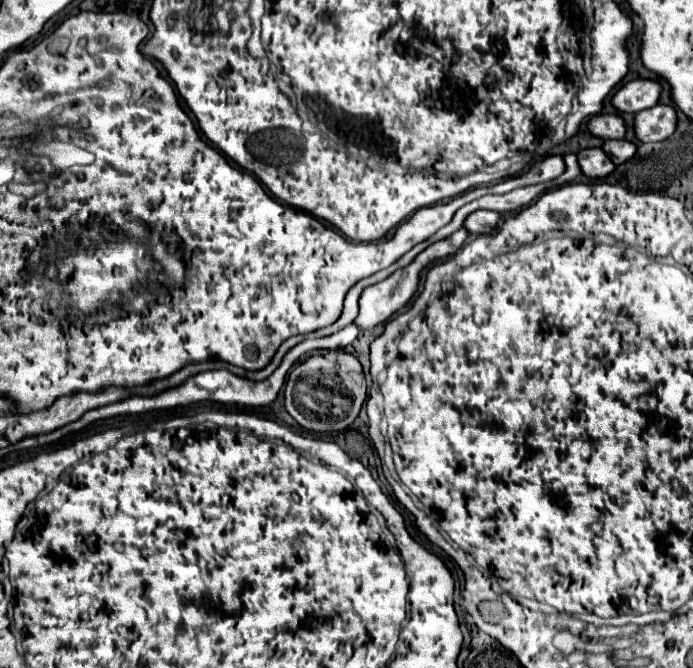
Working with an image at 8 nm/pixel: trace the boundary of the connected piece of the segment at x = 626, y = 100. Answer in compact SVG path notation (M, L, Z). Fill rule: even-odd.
M639 78L627 82L615 96L613 96L613 106L619 108L621 112L641 112L659 102L661 96L661 84L657 80L649 78Z

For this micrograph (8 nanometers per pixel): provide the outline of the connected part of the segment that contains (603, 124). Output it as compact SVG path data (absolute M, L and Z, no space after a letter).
M597 114L589 120L589 130L593 136L603 140L607 138L625 138L627 126L619 114Z

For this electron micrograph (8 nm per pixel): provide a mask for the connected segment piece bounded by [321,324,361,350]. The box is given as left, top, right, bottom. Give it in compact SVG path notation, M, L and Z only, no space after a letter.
M347 324L347 328L339 330L337 334L331 334L331 336L325 336L323 342L321 342L321 348L323 350L341 350L345 346L349 346L357 336L359 336L359 326L357 324Z

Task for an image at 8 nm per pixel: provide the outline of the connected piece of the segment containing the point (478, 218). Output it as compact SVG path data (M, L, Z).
M477 210L477 212L473 212L473 214L467 216L465 228L471 234L491 234L501 220L503 220L503 216L499 212L493 212L493 210Z

